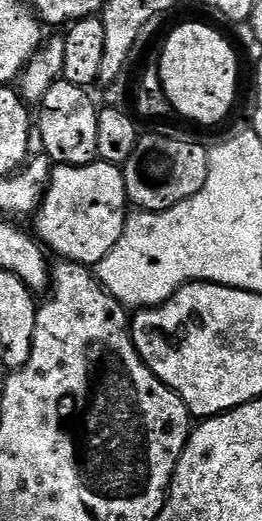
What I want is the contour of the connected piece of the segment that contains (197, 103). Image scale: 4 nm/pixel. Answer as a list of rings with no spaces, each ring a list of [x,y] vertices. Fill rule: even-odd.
[[[181,24],[165,40],[159,65],[163,90],[171,98],[171,106],[182,121],[194,120],[197,124],[217,124],[229,116],[237,100],[237,52],[225,41],[221,32],[209,24]]]

